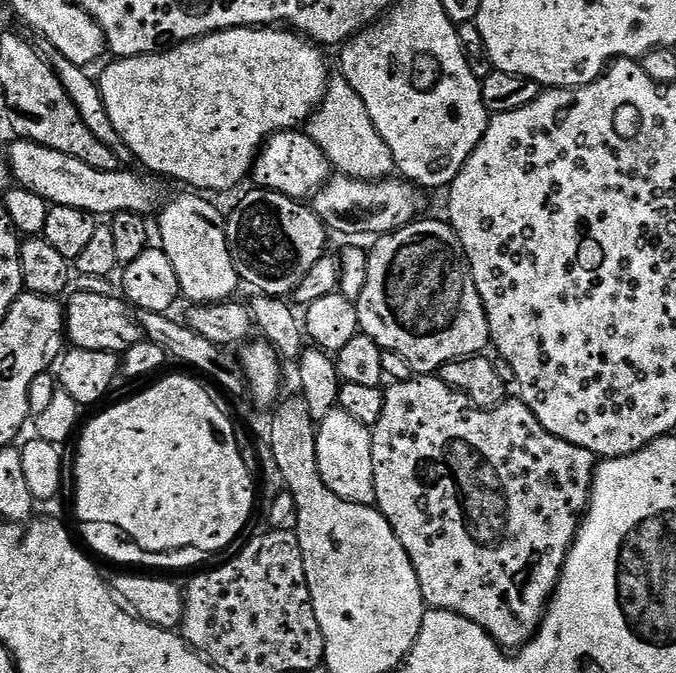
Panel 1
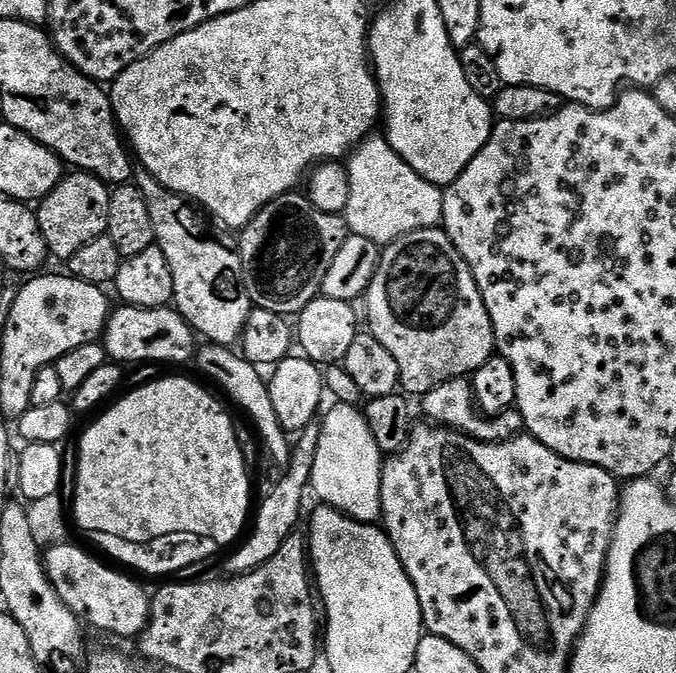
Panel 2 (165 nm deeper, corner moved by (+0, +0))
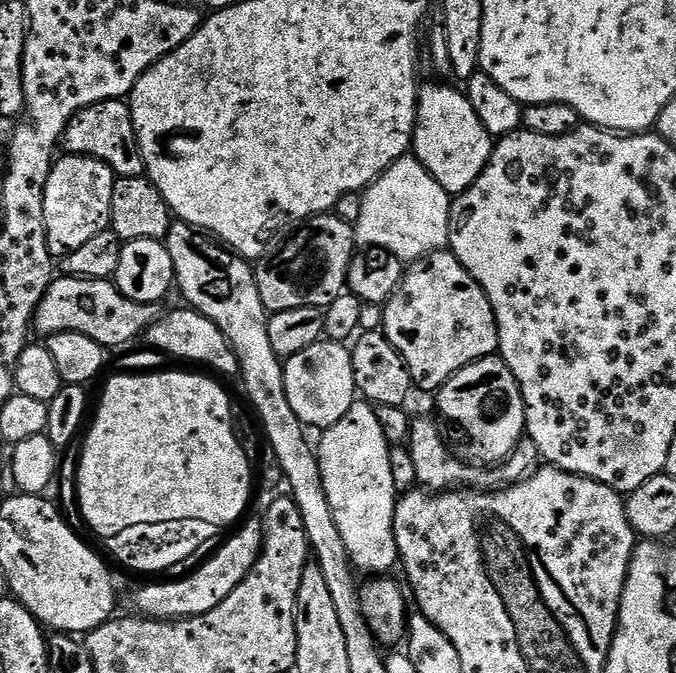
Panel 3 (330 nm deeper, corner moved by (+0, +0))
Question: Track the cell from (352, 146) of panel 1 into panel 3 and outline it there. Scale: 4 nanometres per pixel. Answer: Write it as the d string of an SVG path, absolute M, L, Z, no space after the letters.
M409 154L398 158L362 193L362 214L354 226L357 245L381 248L399 260L415 262L448 248L453 197Z

